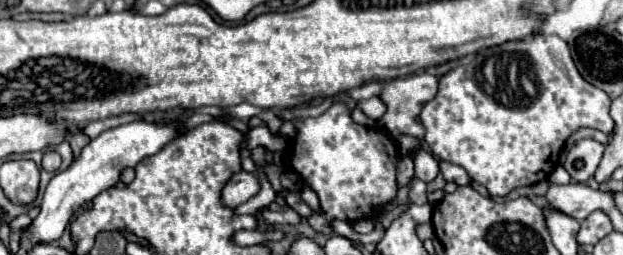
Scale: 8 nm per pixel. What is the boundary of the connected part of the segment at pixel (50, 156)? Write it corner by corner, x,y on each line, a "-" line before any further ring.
47,151
43,155
43,169
45,171
57,171
61,165
61,155
57,151

